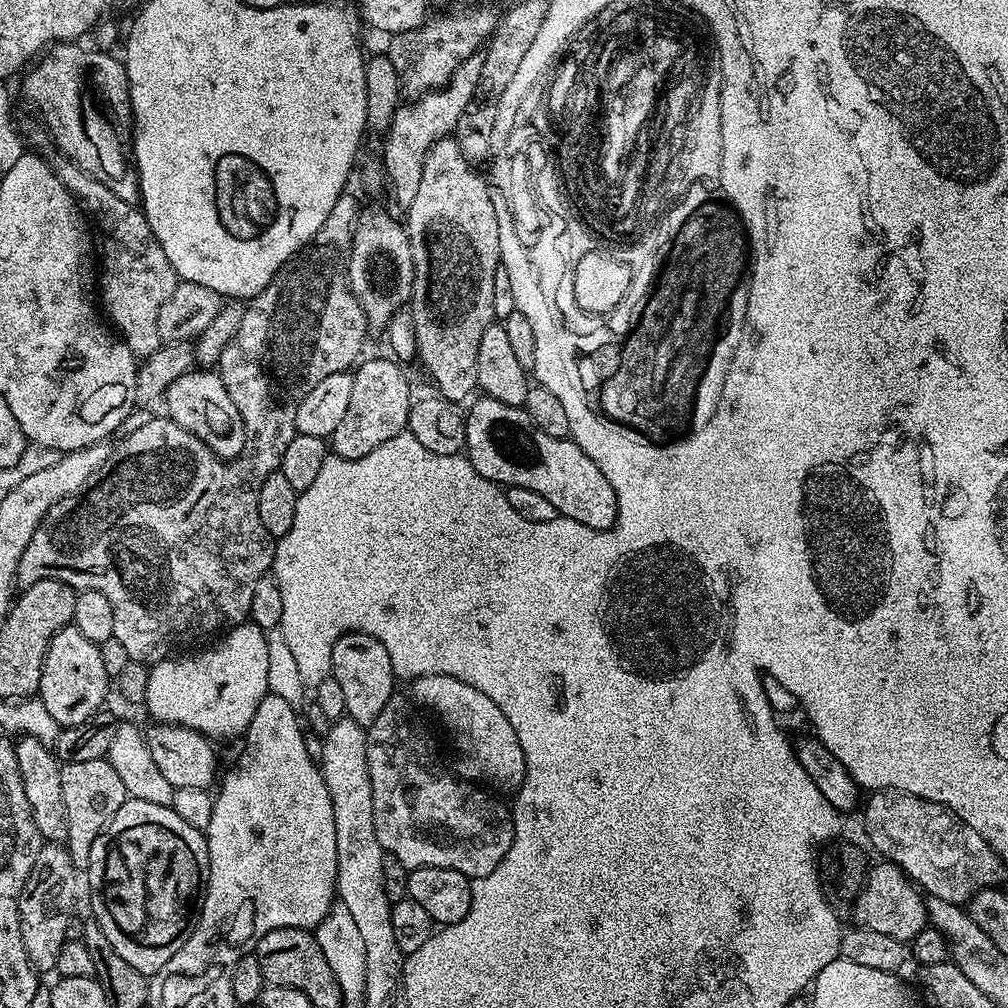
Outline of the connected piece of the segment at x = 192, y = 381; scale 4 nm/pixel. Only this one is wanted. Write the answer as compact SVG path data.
M191 370L183 373L164 393L162 404L168 407L167 419L173 420L179 428L190 430L194 438L206 442L219 459L235 460L242 454L246 442L244 419L227 393L219 371Z

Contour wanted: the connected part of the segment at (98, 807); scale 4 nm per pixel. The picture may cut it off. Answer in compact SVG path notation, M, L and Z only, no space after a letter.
M107 759L63 765L62 795L66 802L66 847L70 862L77 870L84 870L90 862L90 850L94 850L94 842L98 842L98 834L102 834L104 827L130 797L117 771Z

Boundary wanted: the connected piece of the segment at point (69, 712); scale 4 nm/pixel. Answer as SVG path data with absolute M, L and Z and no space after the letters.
M75 626L57 632L50 642L48 653L42 666L42 678L38 698L50 710L54 722L69 728L84 724L97 715L110 692L110 678L102 666L100 645L90 642Z

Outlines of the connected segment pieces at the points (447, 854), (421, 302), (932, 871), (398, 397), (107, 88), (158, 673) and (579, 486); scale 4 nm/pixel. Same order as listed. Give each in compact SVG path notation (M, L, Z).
M392 699L366 730L366 758L370 770L370 790L374 798L374 830L378 834L378 842L387 855L398 858L398 862L402 862L402 866L409 870L445 868L458 870L458 874L469 878L490 874L490 870L494 870L494 866L502 862L514 838L509 805L495 800L490 793L483 792L488 790L453 774L449 769L448 773L440 765L436 748L420 721L421 713L405 700Z
M455 139L439 140L426 154L422 182L418 182L418 190L406 206L410 254L416 267L410 301L414 334L418 338L416 354L419 363L424 363L429 378L436 383L435 391L445 400L457 402L467 401L477 391L478 346L486 326L496 320L494 274L500 269L498 205L492 201L487 182L472 168L475 168L473 161L464 157L464 151L456 145Z
M893 788L879 789L869 796L872 797L869 800L867 797L862 804L864 832L869 842L884 855L881 857L887 863L897 864L909 880L929 897L942 898L945 902L964 906L978 890L1003 885L1006 866L1000 861L998 853L990 847L986 838L982 838L982 834L978 834L978 830L970 830L970 826L966 826L946 806Z
M361 359L352 372L354 387L350 393L350 402L338 430L330 437L330 448L335 455L344 460L366 458L370 450L378 450L382 442L390 442L408 427L408 415L414 399L412 388L408 385L408 376L395 359Z
M76 42L51 45L46 54L23 73L24 96L30 103L36 104L64 158L79 166L83 172L89 172L95 180L102 182L102 186L106 186L106 190L118 194L122 202L139 205L140 179L132 158L132 103L124 61L117 57L115 60L111 51L83 52L80 46Z
M251 622L237 624L234 628L229 628L223 633L224 636L220 640L220 644L216 644L213 648L204 648L201 652L192 652L189 656L173 655L167 660L160 660L157 664L151 665L148 670L148 681L146 682L146 698L143 702L143 707L148 708L148 712L153 717L153 721L159 722L165 726L175 726L177 728L192 728L196 732L202 733L203 736L211 738L213 741L228 740L231 736L237 738L243 737L247 733L250 722L254 718L254 710L258 710L258 706L262 702L262 698L269 695L268 679L266 678L266 669L268 668L268 634L263 628Z
M485 395L479 399L471 401L472 409L467 409L464 418L464 452L482 478L508 488L535 490L554 505L556 513L565 521L585 524L599 532L611 528L618 502L614 486L594 466L594 458L582 454L571 438L550 438L550 434L542 434L523 408L506 406L506 402Z

